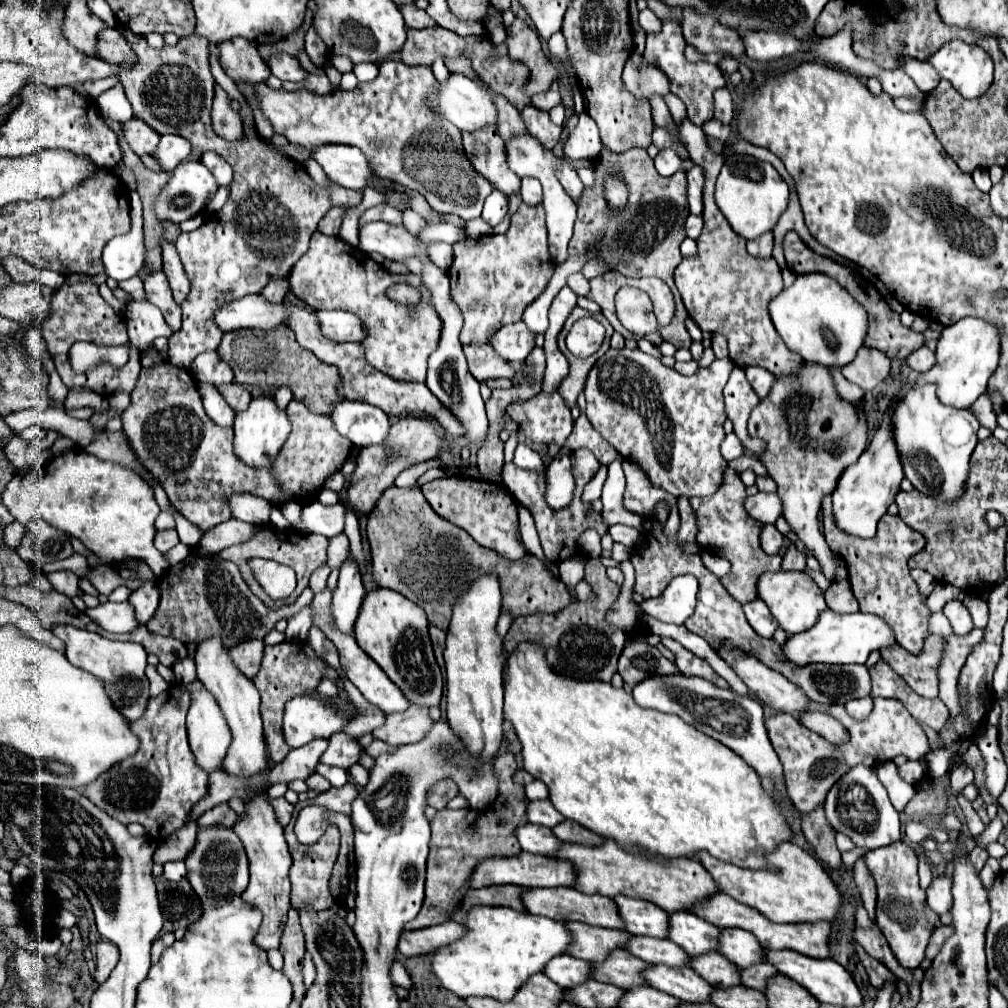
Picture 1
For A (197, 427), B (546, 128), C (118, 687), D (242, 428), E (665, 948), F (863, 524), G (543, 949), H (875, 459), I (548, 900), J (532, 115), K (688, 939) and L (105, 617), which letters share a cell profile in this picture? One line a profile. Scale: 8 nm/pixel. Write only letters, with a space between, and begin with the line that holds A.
A
B J
C
D
E
F H
G
I
K
L

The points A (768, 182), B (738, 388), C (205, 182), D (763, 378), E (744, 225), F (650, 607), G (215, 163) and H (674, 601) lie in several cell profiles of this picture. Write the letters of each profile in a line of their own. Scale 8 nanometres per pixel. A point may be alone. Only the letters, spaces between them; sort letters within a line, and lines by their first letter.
A E
B
C
D
F H
G

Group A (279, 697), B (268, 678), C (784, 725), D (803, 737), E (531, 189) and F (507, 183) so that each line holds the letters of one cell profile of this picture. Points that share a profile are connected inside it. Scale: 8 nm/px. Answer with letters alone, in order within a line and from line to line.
A B
C D
E
F

